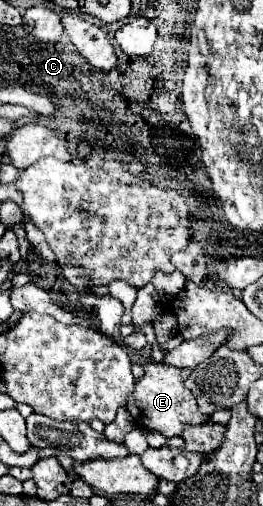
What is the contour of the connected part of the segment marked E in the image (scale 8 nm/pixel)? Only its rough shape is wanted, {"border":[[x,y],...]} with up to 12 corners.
{"border":[[147,363],[127,411],[177,437],[209,415],[185,389],[191,369]]}

